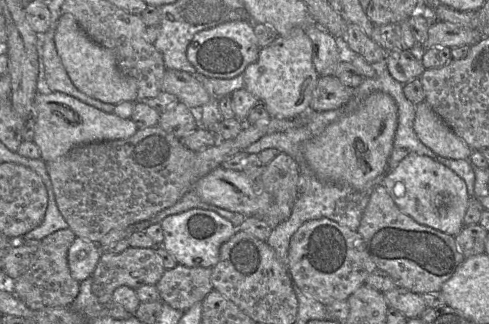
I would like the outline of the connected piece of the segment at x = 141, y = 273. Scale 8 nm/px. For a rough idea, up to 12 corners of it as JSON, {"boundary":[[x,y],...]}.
{"boundary":[[156,248],[103,252],[92,275],[99,303],[115,289],[156,285],[165,272]]}

